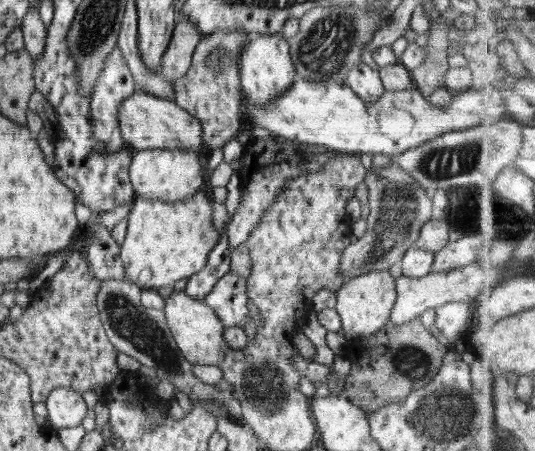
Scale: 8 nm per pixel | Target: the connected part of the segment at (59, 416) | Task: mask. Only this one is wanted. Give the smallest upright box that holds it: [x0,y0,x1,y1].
[46,387,88,430]

